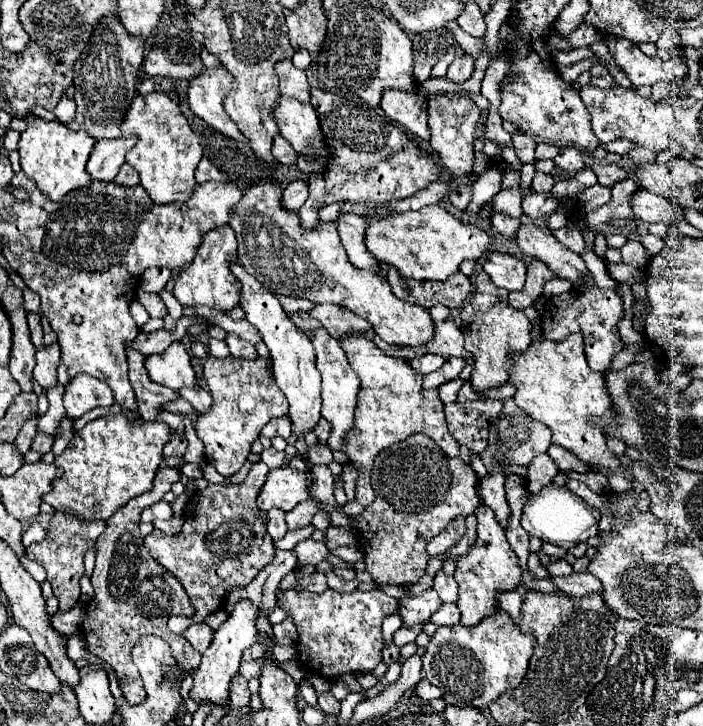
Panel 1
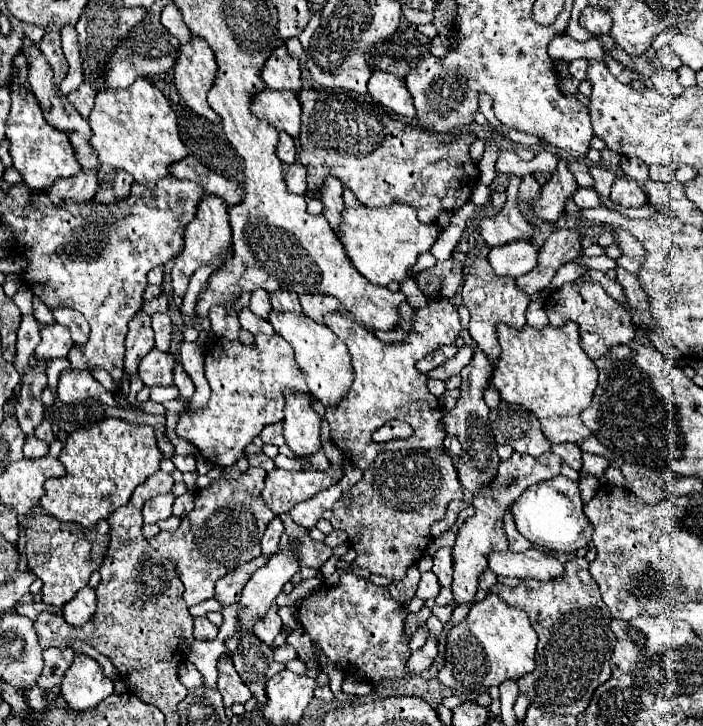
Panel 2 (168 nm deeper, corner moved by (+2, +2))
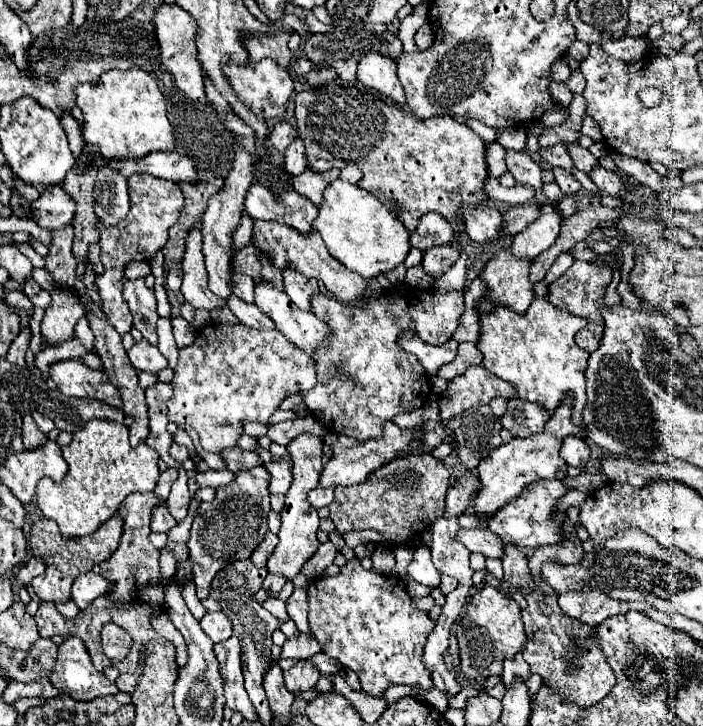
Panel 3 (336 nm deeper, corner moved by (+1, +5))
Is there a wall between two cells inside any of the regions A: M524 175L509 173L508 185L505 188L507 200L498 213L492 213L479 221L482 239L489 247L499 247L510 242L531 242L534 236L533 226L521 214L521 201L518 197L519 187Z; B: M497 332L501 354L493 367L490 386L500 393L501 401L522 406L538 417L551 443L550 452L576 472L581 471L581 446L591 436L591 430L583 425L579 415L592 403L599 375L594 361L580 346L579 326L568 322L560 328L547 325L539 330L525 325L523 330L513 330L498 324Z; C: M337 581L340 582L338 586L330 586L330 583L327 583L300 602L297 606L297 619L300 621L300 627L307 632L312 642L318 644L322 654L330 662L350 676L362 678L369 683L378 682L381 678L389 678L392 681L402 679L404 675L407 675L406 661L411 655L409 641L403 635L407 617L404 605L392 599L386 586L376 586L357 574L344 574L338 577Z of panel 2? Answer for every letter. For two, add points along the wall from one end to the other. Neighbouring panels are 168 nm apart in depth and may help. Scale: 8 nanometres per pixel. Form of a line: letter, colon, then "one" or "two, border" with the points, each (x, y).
A: one
B: two, border (551, 443), (573, 442), (581, 445)
C: one

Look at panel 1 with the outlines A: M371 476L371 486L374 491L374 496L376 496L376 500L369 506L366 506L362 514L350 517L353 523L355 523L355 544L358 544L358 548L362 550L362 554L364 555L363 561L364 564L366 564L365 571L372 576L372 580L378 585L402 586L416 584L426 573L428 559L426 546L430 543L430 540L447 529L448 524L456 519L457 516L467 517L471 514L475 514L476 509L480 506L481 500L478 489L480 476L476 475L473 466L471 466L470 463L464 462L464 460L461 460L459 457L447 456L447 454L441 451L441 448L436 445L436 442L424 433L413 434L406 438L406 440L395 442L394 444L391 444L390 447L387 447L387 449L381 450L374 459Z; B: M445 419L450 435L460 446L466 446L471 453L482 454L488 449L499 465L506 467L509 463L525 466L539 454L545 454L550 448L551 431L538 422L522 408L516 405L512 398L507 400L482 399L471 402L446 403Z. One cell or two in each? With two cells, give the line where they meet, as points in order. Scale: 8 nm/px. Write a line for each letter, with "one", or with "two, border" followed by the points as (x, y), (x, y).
A: one
B: two, border (503, 401), (498, 414), (489, 424), (486, 439), (487, 448)

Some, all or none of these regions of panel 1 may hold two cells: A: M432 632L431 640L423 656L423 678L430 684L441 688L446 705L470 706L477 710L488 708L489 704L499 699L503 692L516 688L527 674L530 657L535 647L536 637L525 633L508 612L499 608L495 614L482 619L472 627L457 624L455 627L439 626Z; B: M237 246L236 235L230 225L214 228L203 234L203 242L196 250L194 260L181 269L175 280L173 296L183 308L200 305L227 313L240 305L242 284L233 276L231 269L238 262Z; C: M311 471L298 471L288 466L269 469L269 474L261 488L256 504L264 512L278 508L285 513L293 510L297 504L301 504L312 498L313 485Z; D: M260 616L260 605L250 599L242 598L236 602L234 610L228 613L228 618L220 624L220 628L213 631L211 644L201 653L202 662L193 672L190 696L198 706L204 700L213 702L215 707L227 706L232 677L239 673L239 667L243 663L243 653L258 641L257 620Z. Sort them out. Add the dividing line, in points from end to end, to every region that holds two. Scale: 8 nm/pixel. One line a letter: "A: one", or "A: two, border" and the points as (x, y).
A: one
B: one
C: one
D: one

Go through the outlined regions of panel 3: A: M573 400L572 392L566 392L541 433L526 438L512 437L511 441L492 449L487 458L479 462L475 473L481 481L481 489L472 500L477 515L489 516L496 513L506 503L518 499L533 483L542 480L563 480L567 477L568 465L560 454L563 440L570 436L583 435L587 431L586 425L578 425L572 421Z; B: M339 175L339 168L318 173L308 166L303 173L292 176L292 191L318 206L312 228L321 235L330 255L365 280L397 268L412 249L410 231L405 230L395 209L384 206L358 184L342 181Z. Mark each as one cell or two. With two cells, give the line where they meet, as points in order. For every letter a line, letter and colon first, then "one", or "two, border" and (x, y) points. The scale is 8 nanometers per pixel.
A: one
B: two, border (338, 178), (333, 180), (324, 189), (322, 201), (317, 205)

